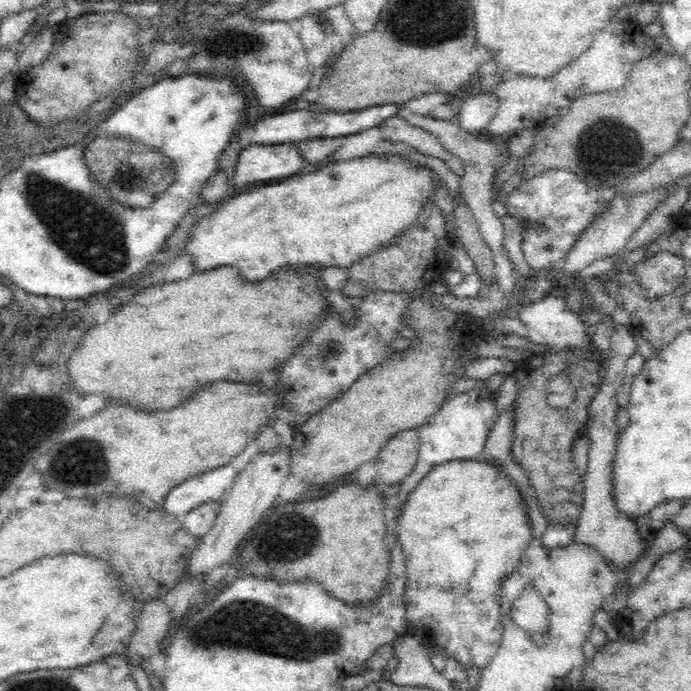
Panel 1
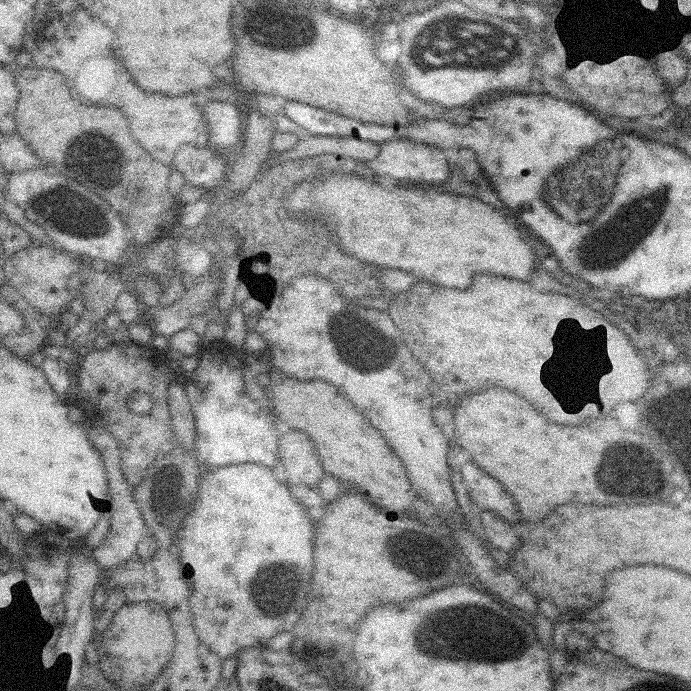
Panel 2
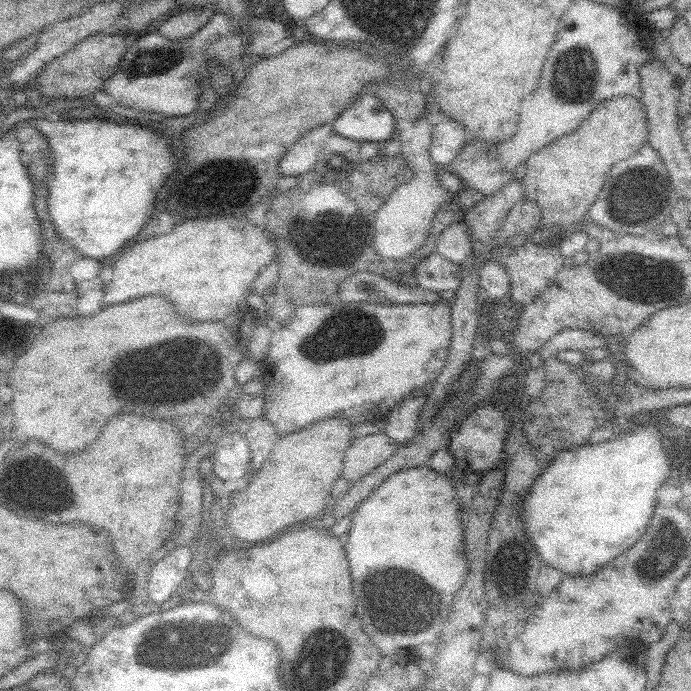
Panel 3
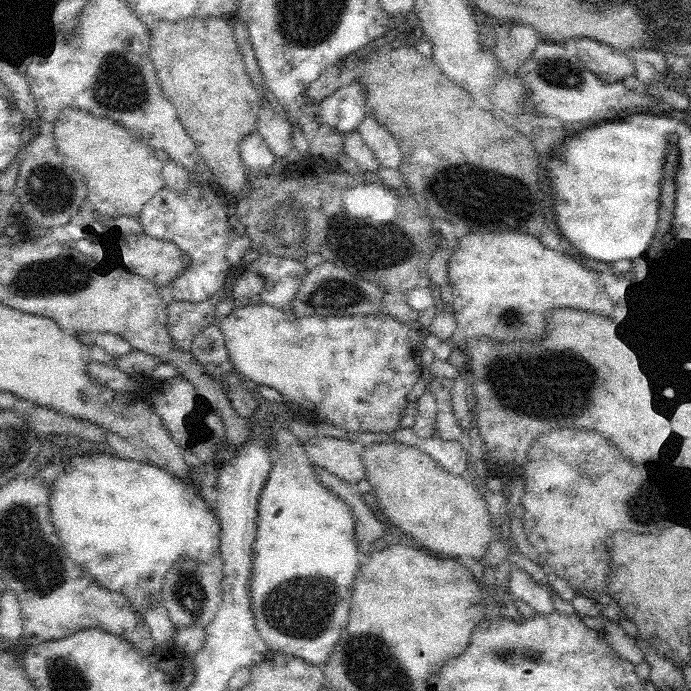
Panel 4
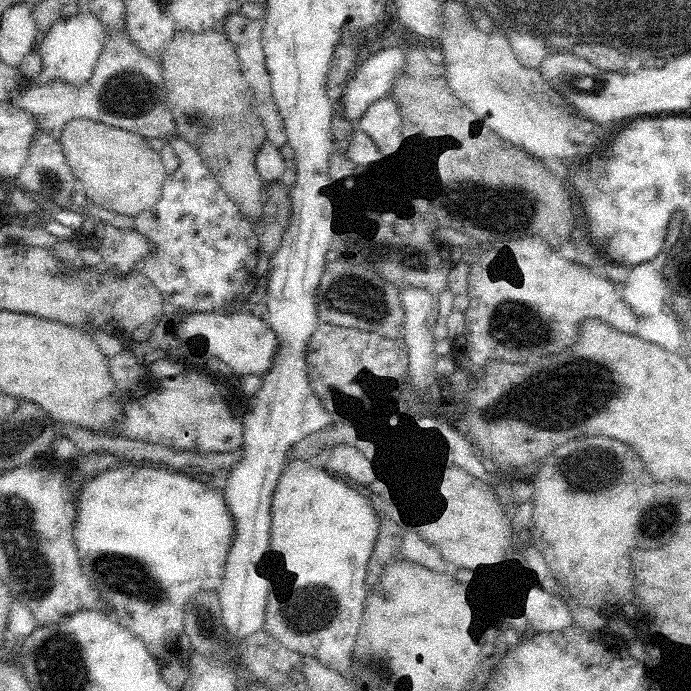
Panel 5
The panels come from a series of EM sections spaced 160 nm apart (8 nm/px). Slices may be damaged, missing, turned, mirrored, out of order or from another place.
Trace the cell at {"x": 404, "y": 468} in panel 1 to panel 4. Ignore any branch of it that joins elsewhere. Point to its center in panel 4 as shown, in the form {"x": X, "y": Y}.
{"x": 339, "y": 456}

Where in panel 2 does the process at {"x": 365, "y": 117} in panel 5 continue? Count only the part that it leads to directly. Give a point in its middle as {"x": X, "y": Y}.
{"x": 401, "y": 159}

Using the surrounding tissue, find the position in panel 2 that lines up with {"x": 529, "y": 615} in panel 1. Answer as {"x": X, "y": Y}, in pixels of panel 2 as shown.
{"x": 161, "y": 615}

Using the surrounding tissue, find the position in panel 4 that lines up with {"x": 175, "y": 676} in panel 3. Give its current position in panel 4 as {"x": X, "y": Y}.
{"x": 515, "y": 676}

